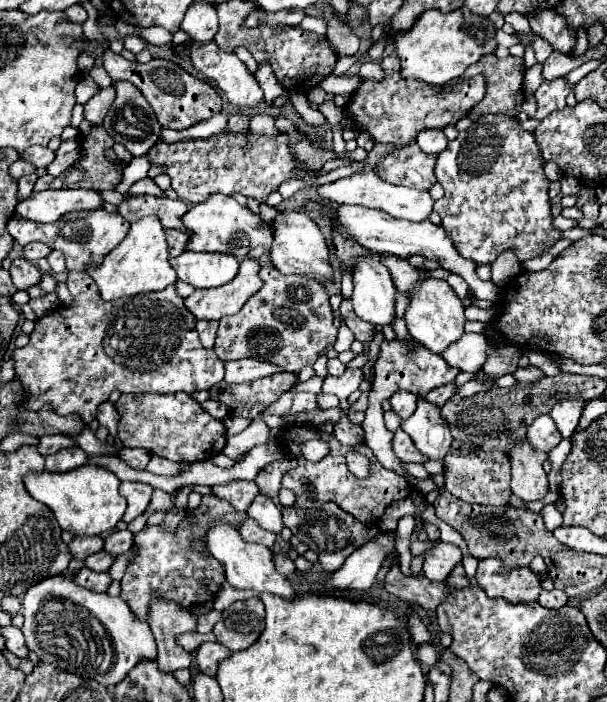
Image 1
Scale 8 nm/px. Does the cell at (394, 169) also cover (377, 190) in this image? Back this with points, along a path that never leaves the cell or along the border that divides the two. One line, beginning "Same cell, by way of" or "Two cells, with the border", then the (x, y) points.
Two cells, with the border (373, 170), (382, 180), (385, 180), (387, 183), (392, 183), (393, 185), (400, 185), (405, 187), (412, 187), (413, 189), (428, 190)

